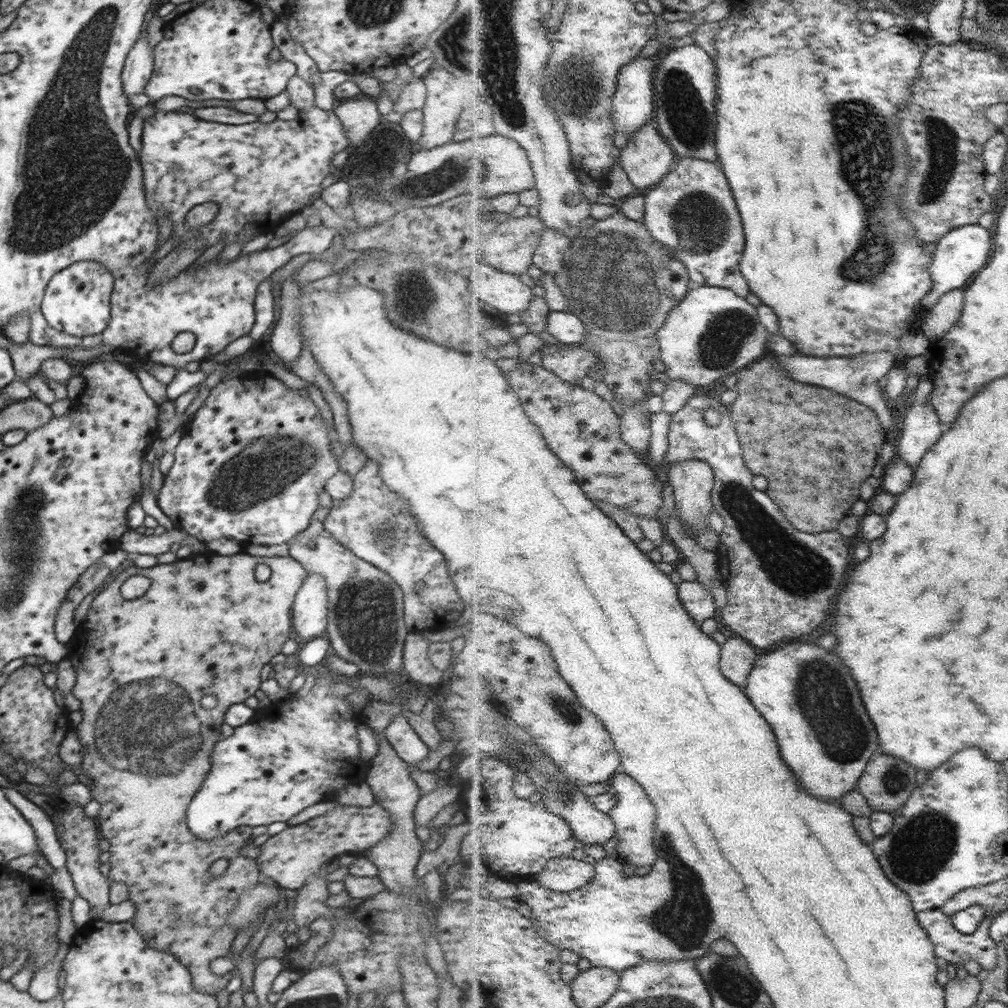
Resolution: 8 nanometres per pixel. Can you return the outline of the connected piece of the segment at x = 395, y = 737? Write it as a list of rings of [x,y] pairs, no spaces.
[[[402,714],[390,722],[390,725],[385,729],[384,734],[387,742],[391,744],[393,750],[398,754],[398,757],[403,761],[406,761],[408,766],[413,764],[417,766],[422,760],[429,758],[430,749],[408,725],[407,719]]]

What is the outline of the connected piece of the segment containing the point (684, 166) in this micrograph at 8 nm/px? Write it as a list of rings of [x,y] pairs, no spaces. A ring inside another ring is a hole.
[[[679,158],[668,177],[647,195],[647,213],[644,223],[654,239],[668,247],[689,268],[691,279],[701,286],[720,286],[734,290],[743,298],[753,294],[749,279],[741,269],[747,248],[747,233],[743,214],[734,194],[733,186],[721,164],[699,158]]]

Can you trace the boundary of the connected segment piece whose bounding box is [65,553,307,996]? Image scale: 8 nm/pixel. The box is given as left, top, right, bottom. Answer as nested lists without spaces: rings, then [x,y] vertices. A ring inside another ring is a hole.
[[[237,553],[233,555],[208,555],[195,554],[192,558],[181,559],[168,564],[157,564],[150,568],[140,568],[136,565],[124,569],[105,587],[92,601],[86,616],[75,635],[68,642],[66,659],[72,662],[76,670],[76,683],[72,687],[72,695],[80,699],[82,703],[82,722],[78,724],[78,741],[82,746],[82,772],[92,779],[92,786],[89,788],[91,800],[97,800],[101,804],[101,811],[96,816],[96,822],[100,825],[101,836],[110,844],[110,873],[108,878],[112,882],[124,882],[128,886],[129,898],[137,907],[137,916],[132,918],[135,928],[142,934],[150,946],[158,950],[166,950],[170,954],[177,956],[179,961],[189,968],[192,976],[193,988],[201,994],[214,995],[223,990],[230,982],[232,976],[239,974],[237,960],[238,953],[232,953],[232,942],[236,938],[234,928],[226,923],[227,915],[232,908],[238,904],[238,898],[242,896],[244,890],[254,888],[263,878],[258,870],[258,862],[253,858],[241,856],[239,851],[251,842],[252,828],[237,827],[219,837],[217,841],[202,841],[187,827],[186,808],[194,794],[202,787],[205,777],[211,770],[210,756],[215,745],[223,739],[221,730],[225,722],[226,712],[233,705],[246,701],[246,698],[254,695],[260,688],[260,670],[266,666],[276,656],[280,654],[282,645],[287,639],[292,638],[292,605],[294,604],[296,593],[304,583],[307,572],[302,563],[288,556],[252,556],[249,553]],[[260,564],[267,564],[271,569],[271,576],[265,582],[258,582],[254,577],[254,570]],[[134,575],[142,575],[152,579],[150,588],[140,597],[134,600],[124,599],[120,594],[120,585]],[[225,858],[228,868],[222,875],[209,879],[209,868],[215,860]],[[220,956],[229,957],[236,965],[235,969],[224,974],[216,975],[210,970],[210,962]]]

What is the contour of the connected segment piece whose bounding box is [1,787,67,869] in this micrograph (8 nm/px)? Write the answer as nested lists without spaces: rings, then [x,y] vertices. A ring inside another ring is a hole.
[[[1,788],[6,791],[6,798],[16,806],[22,813],[22,816],[32,825],[34,833],[38,840],[38,845],[42,850],[43,856],[53,866],[54,869],[67,866],[67,856],[59,839],[51,817],[42,810],[40,806],[36,806],[34,802],[30,802],[27,797],[16,788]]]

